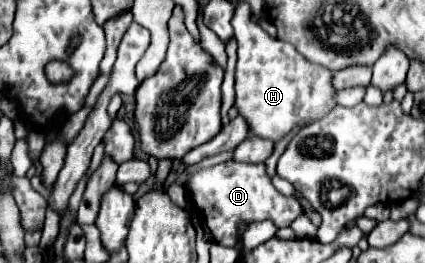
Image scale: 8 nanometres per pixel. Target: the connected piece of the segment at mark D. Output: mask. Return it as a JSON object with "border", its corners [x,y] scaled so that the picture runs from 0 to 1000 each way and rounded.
{"border":[[[536,608],[527,624],[466,646],[438,692],[438,707],[461,707],[456,768],[475,798],[485,859],[504,897],[504,920],[527,935],[555,928],[565,844],[602,844],[635,829],[649,859],[682,859],[682,844],[715,806],[696,753],[673,753],[640,707],[635,677],[626,669],[621,624],[565,624]]]}

